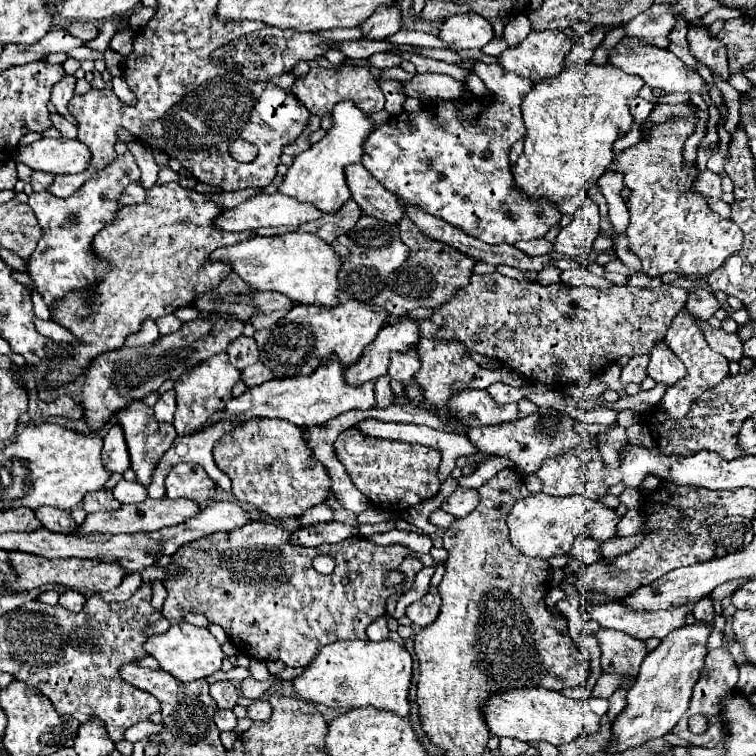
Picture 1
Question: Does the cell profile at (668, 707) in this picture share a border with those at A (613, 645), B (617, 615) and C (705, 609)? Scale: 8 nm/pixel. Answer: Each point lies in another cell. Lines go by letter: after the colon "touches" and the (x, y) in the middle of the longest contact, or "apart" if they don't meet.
A: touches (638, 671)
B: touches (672, 630)
C: touches (705, 621)

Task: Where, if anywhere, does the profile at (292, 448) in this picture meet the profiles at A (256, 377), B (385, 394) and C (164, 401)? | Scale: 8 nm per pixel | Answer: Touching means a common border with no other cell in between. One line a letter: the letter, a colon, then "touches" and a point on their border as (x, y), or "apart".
A: apart
B: apart
C: apart

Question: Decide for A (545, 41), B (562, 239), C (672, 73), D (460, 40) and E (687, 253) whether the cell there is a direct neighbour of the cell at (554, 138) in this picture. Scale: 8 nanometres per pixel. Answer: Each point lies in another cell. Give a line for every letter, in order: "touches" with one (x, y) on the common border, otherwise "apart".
A: touches (553, 76)
B: touches (580, 205)
C: touches (627, 72)
D: apart
E: touches (611, 162)

